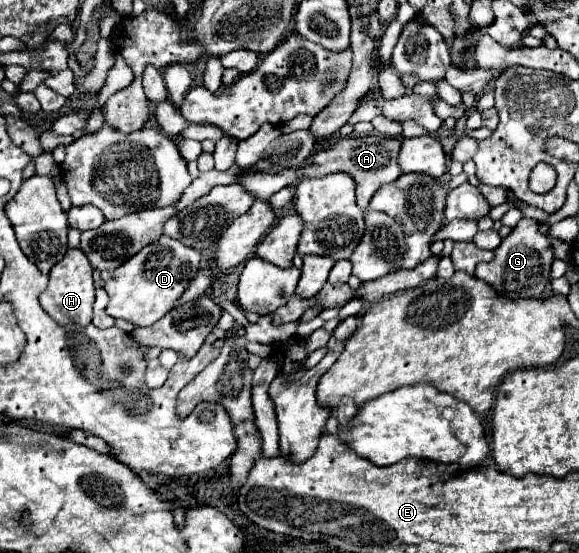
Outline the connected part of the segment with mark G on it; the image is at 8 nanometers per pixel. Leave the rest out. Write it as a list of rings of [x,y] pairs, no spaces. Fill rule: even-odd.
[[[523,217],[519,225],[511,231],[511,235],[505,237],[501,245],[495,249],[495,259],[491,263],[481,263],[475,269],[475,277],[495,287],[495,291],[501,297],[525,299],[525,297],[533,297],[533,279],[539,279],[541,275],[549,275],[551,261],[553,261],[553,249],[549,237],[539,233],[537,221]]]

